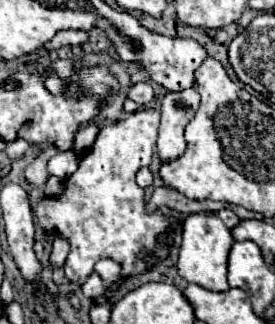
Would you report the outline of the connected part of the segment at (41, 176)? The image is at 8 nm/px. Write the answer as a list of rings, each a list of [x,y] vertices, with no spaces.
[[[49,146],[49,148],[45,148],[45,150],[25,168],[25,178],[27,178],[29,184],[33,184],[33,186],[43,186],[43,184],[47,182],[47,178],[49,178],[47,170],[45,170],[47,158],[53,156],[53,154],[57,154],[57,152],[59,152],[57,146]]]

